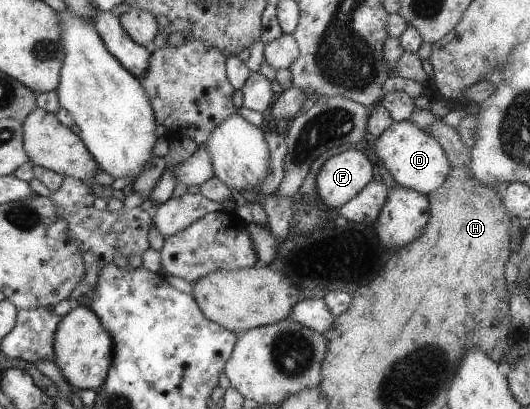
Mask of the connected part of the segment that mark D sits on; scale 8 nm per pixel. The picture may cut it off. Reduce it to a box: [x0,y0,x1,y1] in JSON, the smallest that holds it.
[375,121,453,195]

